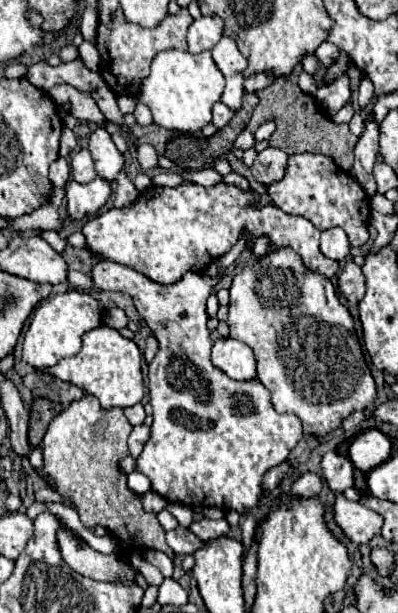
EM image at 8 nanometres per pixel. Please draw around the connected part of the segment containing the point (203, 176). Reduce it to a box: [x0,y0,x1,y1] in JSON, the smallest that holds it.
[191,169,223,187]

